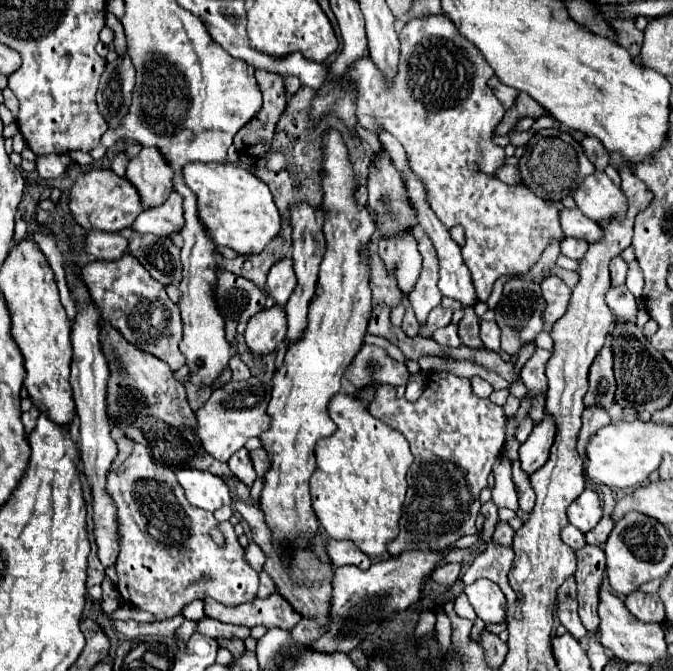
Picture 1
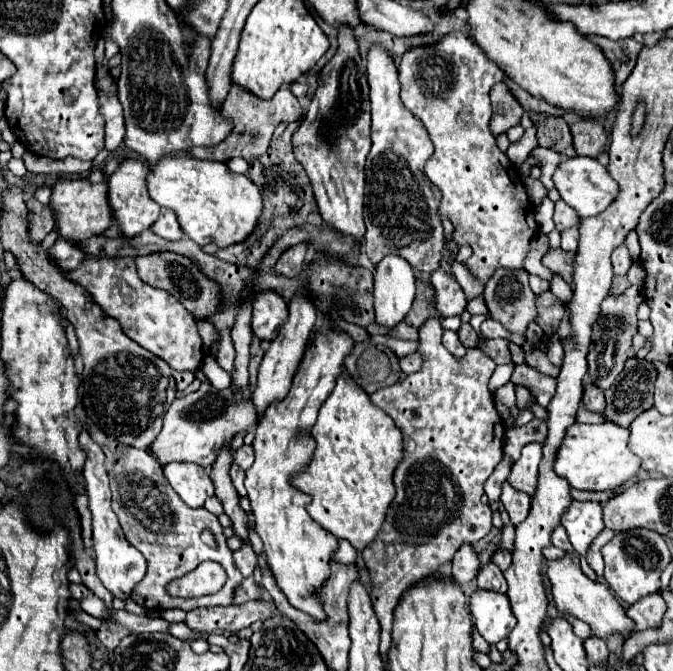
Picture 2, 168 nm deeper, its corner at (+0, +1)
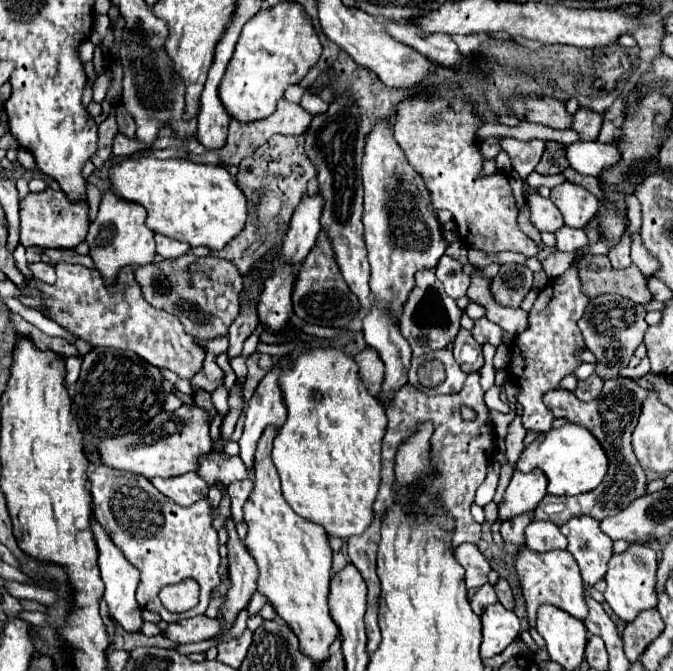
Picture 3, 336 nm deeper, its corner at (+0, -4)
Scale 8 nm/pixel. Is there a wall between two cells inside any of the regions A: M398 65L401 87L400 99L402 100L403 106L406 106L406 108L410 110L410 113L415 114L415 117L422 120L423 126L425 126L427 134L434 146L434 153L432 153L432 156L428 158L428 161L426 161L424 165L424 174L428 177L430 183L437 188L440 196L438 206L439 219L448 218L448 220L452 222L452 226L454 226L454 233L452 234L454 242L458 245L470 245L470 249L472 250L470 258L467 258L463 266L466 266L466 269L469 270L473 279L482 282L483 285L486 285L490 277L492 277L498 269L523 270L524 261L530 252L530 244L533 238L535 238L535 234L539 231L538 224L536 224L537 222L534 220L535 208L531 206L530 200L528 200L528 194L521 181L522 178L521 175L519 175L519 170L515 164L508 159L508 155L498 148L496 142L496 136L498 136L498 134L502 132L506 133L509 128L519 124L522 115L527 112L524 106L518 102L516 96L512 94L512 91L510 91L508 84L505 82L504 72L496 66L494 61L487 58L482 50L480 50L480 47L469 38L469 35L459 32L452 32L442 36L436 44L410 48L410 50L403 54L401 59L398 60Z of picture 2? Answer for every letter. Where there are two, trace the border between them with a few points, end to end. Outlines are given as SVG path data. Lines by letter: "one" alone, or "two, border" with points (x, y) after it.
A: two, border (504, 81), (498, 81), (489, 90), (492, 108), (489, 130), (495, 137)

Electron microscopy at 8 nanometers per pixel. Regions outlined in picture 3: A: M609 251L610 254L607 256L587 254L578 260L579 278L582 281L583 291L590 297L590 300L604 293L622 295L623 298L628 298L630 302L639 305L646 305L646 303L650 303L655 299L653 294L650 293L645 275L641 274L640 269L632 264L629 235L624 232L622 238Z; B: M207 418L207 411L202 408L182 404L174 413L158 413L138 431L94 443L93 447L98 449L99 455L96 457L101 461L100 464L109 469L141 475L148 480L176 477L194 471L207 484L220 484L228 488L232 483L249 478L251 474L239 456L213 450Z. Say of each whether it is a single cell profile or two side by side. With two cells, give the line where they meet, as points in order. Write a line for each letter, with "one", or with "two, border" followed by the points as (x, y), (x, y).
A: two, border (607, 255), (609, 262), (615, 268), (621, 269), (631, 264)
B: two, border (212, 450), (199, 458), (199, 464), (195, 471)

